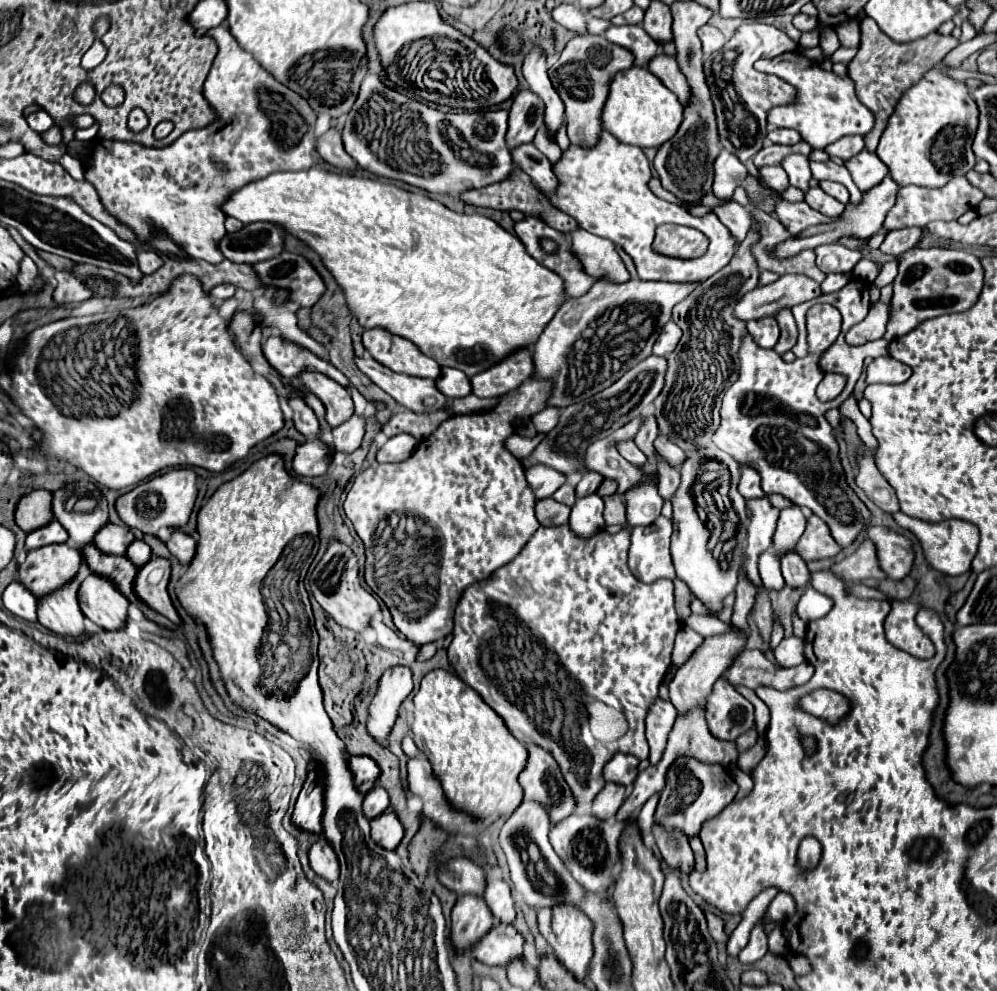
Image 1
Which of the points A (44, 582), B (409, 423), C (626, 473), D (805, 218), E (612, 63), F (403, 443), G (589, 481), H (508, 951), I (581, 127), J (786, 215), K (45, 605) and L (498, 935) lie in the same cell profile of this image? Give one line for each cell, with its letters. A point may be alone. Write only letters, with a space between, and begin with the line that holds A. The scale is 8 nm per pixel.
A
B
C
D J
E I
F
G
H L
K

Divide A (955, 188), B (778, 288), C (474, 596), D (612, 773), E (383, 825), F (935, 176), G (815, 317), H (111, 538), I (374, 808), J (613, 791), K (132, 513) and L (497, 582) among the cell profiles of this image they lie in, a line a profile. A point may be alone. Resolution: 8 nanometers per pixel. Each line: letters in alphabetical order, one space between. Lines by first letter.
A
B
C L
D
E
F
G
H
I
J
K

